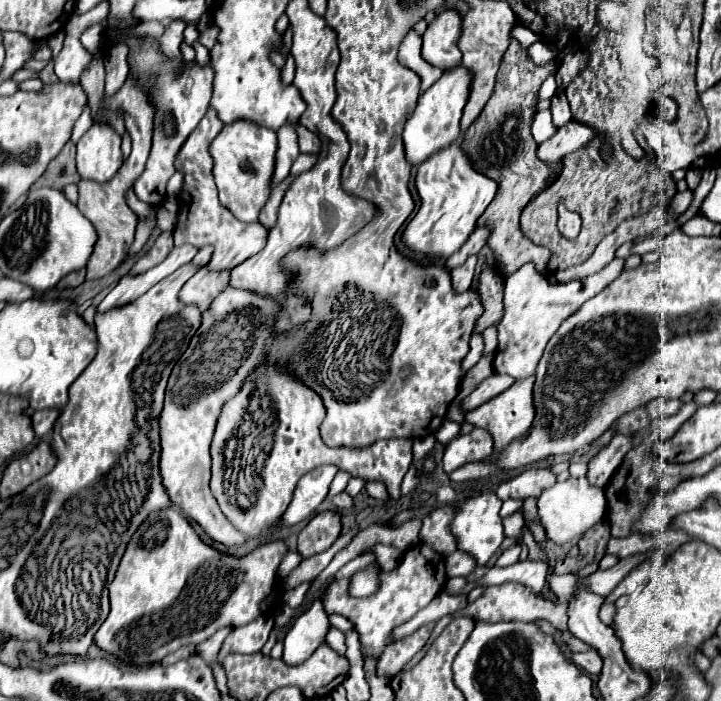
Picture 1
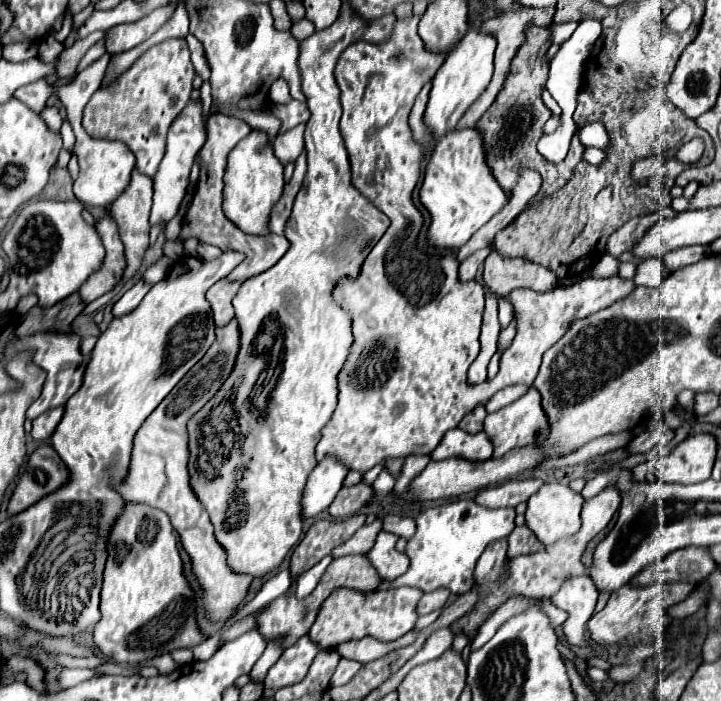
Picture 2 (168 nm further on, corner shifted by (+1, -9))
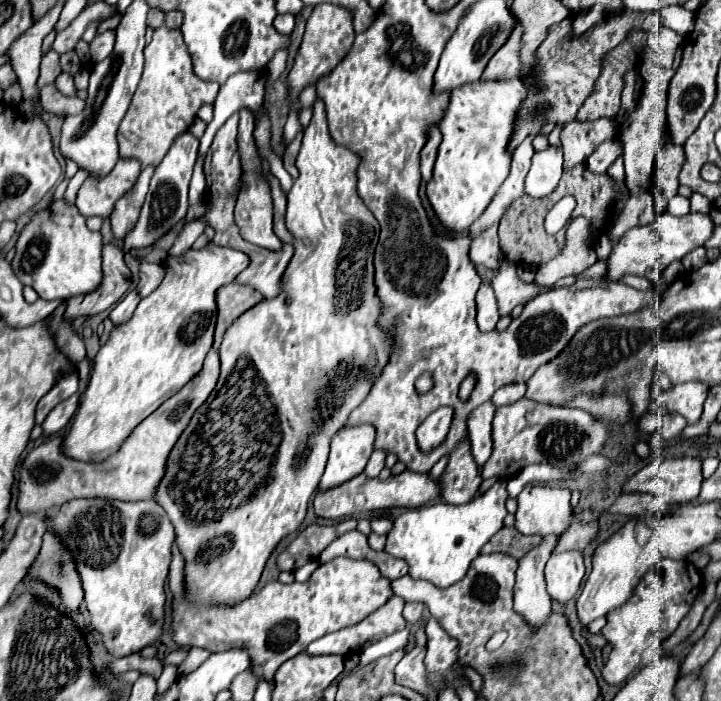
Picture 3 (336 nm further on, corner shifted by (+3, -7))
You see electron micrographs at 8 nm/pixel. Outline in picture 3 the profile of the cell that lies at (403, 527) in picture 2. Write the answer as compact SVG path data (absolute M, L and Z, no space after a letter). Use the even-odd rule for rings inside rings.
M372 518L372 532L374 534L388 534L392 530L390 518Z

